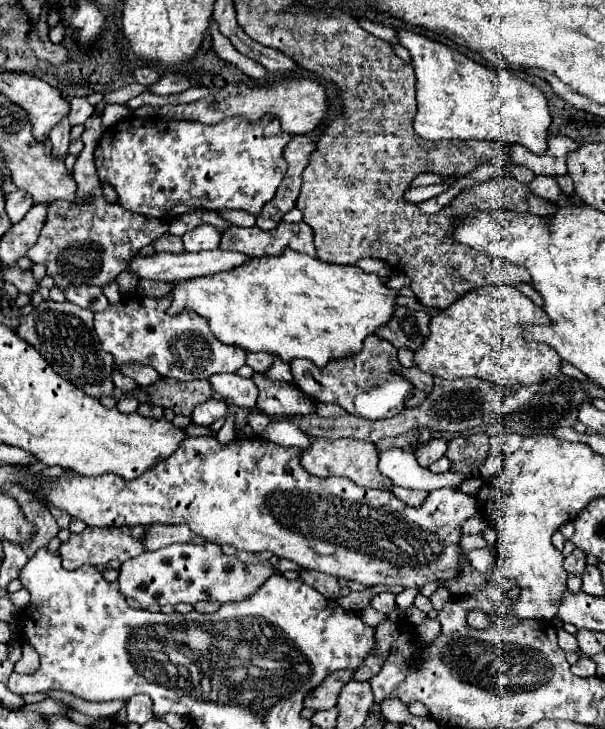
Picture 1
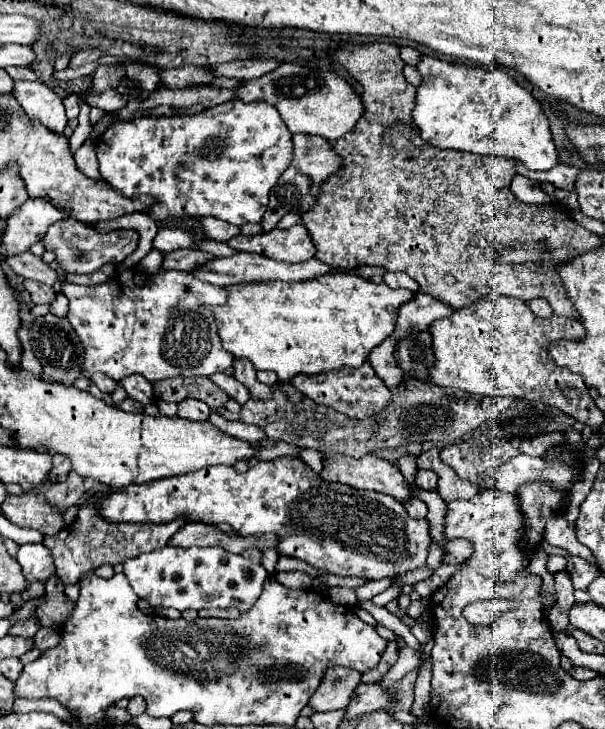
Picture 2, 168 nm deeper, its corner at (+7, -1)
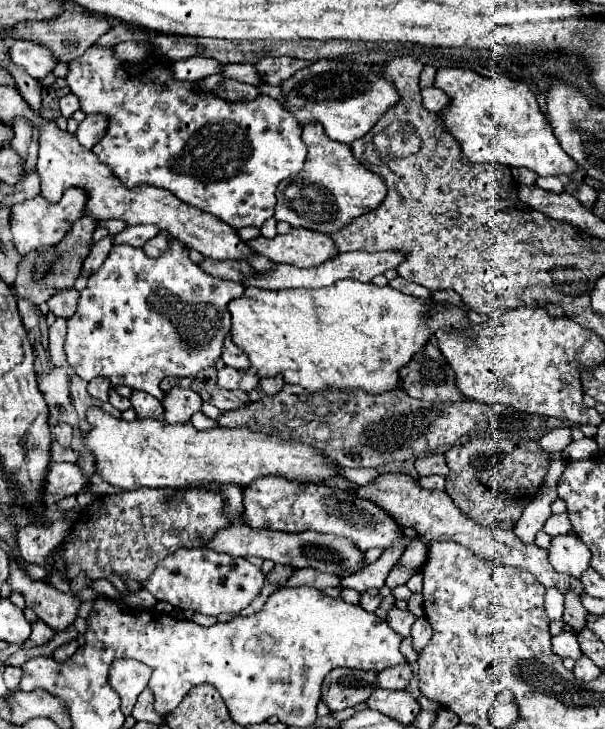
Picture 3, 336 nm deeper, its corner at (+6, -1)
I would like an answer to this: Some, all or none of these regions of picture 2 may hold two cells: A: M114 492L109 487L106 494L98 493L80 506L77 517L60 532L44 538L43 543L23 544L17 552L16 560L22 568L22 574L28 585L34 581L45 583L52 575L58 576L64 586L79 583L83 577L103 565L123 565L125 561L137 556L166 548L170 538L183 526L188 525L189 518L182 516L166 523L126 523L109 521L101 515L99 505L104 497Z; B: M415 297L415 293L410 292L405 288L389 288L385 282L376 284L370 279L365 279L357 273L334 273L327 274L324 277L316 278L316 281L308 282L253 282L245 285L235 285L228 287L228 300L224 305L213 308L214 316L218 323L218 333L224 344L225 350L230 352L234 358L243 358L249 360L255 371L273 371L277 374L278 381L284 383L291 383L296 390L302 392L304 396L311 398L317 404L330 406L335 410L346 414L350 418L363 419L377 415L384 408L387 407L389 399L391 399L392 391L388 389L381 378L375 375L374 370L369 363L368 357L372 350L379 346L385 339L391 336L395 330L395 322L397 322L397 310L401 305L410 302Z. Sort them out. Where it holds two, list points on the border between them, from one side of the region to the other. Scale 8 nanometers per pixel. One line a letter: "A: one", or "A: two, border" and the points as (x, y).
A: two, border (43, 543), (51, 554), (55, 574)
B: two, border (367, 358), (359, 367), (345, 366), (340, 369), (315, 374), (299, 373), (290, 382)

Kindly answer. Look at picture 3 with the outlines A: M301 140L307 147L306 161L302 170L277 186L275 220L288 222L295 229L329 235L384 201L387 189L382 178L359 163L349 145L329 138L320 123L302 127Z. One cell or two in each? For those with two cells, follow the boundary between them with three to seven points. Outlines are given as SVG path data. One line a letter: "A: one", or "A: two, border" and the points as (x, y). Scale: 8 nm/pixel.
A: one

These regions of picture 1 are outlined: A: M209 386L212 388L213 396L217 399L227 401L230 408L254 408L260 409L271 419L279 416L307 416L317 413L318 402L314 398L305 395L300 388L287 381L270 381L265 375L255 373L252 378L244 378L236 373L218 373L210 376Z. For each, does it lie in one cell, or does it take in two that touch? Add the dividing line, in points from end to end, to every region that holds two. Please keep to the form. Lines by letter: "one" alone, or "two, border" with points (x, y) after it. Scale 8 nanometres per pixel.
A: two, border (251, 378), (257, 387), (257, 406)

